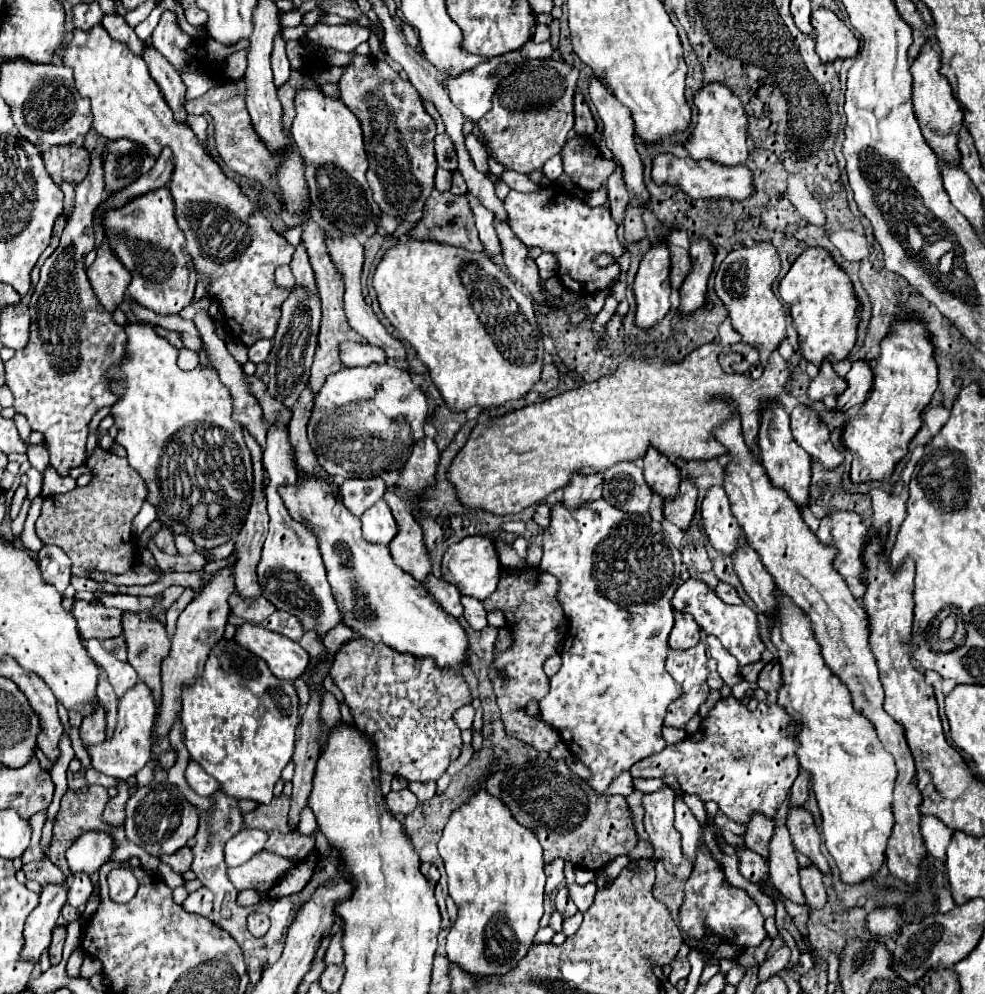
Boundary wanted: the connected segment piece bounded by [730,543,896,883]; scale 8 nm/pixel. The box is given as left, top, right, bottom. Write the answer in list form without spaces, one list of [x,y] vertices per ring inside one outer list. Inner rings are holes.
[[[740,543],[730,559],[744,591],[752,597],[760,613],[774,617],[776,605],[780,605],[778,615],[774,617],[774,627],[770,629],[770,641],[776,647],[778,663],[782,667],[778,705],[784,707],[794,723],[798,721],[798,733],[794,739],[800,745],[796,755],[800,767],[810,773],[812,791],[822,813],[826,847],[840,869],[840,877],[844,883],[864,881],[872,877],[886,859],[884,849],[892,831],[890,803],[896,779],[894,757],[884,751],[870,721],[854,709],[848,687],[826,667],[810,617],[796,607],[788,595],[774,589],[774,581],[764,569],[760,555],[748,543]]]

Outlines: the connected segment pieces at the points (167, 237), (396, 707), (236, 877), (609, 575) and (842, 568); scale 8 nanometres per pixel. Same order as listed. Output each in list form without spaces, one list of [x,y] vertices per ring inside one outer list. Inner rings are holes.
[[[166,187],[136,197],[124,209],[104,213],[104,235],[110,239],[118,259],[132,273],[128,293],[138,305],[158,315],[174,315],[192,303],[198,275],[184,251],[184,235],[172,217],[172,197]]]
[[[360,637],[344,643],[336,653],[330,667],[330,677],[342,691],[356,727],[374,737],[382,773],[404,777],[406,781],[438,781],[446,773],[448,765],[458,759],[462,751],[462,739],[452,715],[456,709],[472,701],[470,689],[460,673],[452,673],[452,669],[436,669],[432,661],[420,661],[418,657],[396,653],[386,645],[376,645]]]
[[[262,851],[262,853],[256,853],[252,861],[240,867],[228,869],[228,877],[238,891],[254,889],[264,895],[288,873],[288,869],[296,867],[296,863],[298,859],[286,859],[270,851]]]
[[[604,499],[588,501],[576,509],[568,509],[562,501],[554,503],[542,549],[540,569],[560,581],[558,599],[568,619],[568,631],[560,653],[562,667],[550,677],[550,693],[540,701],[540,715],[560,731],[570,753],[590,769],[590,787],[604,795],[622,771],[666,747],[662,723],[668,705],[682,697],[680,685],[664,669],[670,649],[668,633],[674,625],[672,597],[680,585],[680,551],[648,513],[622,513]]]
[[[834,511],[822,517],[820,527],[816,531],[816,537],[824,545],[834,547],[838,551],[832,565],[842,577],[858,577],[862,573],[864,565],[860,563],[860,553],[866,535],[868,527],[852,511]]]

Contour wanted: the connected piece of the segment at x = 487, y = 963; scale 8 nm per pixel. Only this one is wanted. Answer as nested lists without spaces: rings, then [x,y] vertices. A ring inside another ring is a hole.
[[[486,789],[476,791],[466,803],[452,811],[440,843],[440,857],[444,859],[448,873],[448,893],[458,907],[458,919],[446,937],[446,953],[452,963],[458,963],[472,975],[496,975],[506,973],[524,957],[538,931],[538,921],[544,913],[544,857],[538,837],[524,825],[520,825],[510,809],[492,797]]]

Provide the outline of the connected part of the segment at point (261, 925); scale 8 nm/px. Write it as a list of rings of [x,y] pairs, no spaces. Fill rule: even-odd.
[[[252,913],[252,915],[248,917],[248,931],[250,931],[254,937],[266,935],[268,927],[270,927],[270,919],[268,919],[266,913]]]

